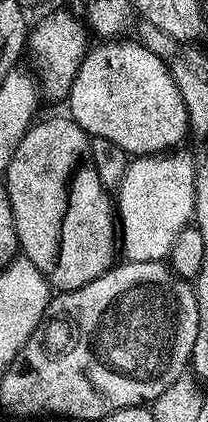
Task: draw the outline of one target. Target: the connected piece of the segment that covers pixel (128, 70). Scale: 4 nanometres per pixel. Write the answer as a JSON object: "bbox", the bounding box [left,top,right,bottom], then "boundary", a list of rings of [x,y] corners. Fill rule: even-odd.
{"bbox":[68,38,188,158],"boundary":[[[110,38],[99,48],[91,47],[82,59],[80,70],[72,82],[72,90],[68,97],[68,115],[86,131],[87,136],[108,138],[108,142],[116,142],[131,157],[145,158],[155,154],[166,154],[188,136],[188,121],[184,98],[180,98],[180,90],[174,81],[171,65],[165,64],[156,53],[134,40],[118,40]]]}

